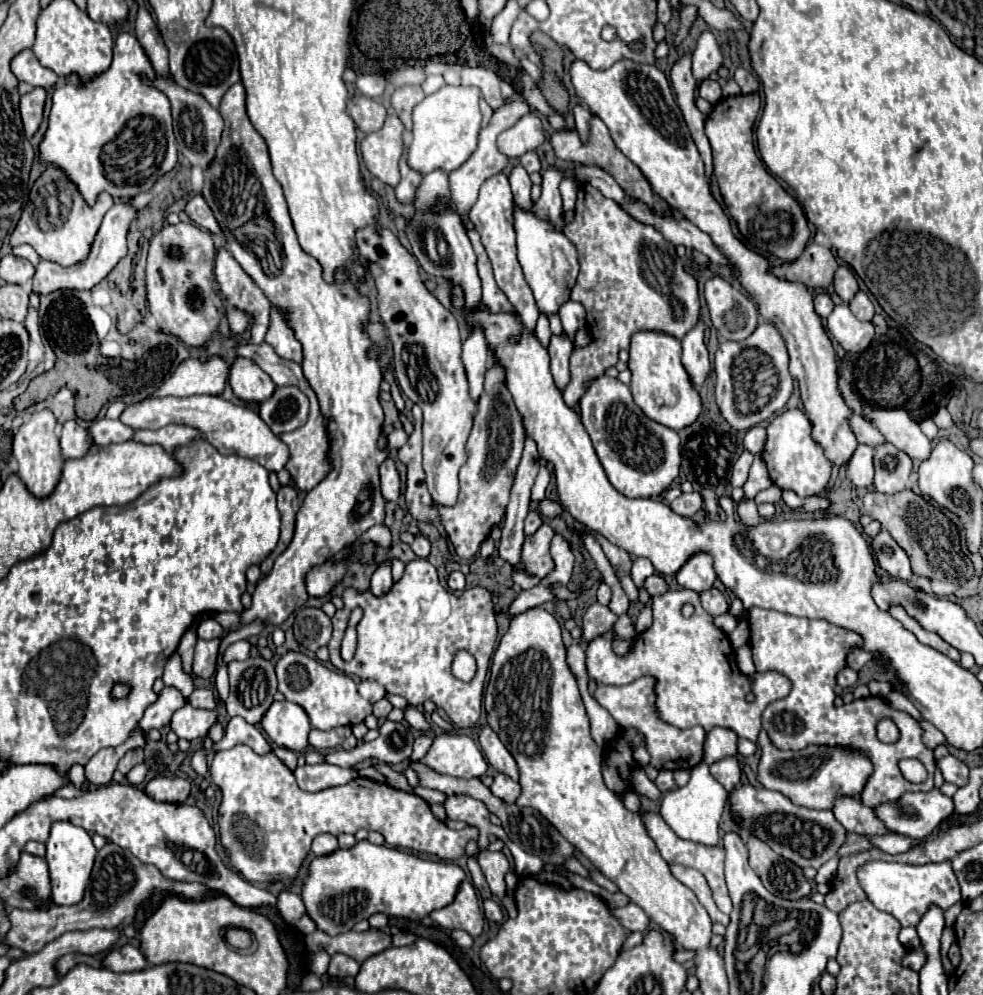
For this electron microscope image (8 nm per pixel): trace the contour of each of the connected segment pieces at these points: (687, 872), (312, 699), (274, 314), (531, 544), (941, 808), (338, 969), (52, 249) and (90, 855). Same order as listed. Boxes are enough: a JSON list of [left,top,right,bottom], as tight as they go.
[[671,866,729,926],[275,650,371,730],[265,306,303,364],[513,524,555,578],[873,788,953,838],[329,954,361,978],[11,166,113,266],[45,822,97,906]]

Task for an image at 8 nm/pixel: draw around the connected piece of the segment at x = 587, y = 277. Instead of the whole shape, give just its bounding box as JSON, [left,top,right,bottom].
[563,186,699,408]

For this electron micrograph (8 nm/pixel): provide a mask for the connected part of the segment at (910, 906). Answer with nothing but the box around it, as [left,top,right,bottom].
[857,860,963,926]

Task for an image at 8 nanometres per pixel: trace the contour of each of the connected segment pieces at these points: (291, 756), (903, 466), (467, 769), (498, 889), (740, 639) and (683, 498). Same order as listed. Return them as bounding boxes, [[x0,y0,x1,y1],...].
[[274,747,298,771],[875,442,911,494],[421,732,487,778],[479,850,509,898],[729,620,749,648],[669,492,703,518]]

